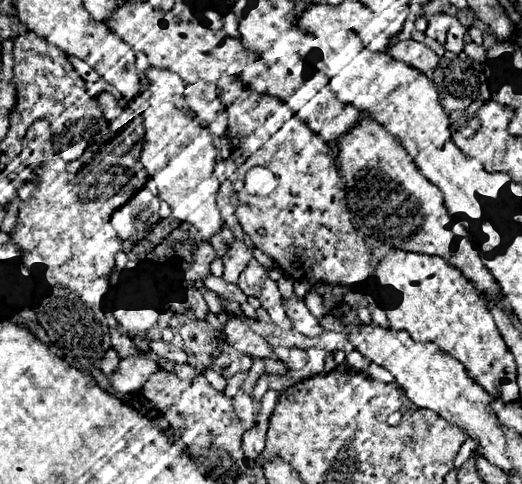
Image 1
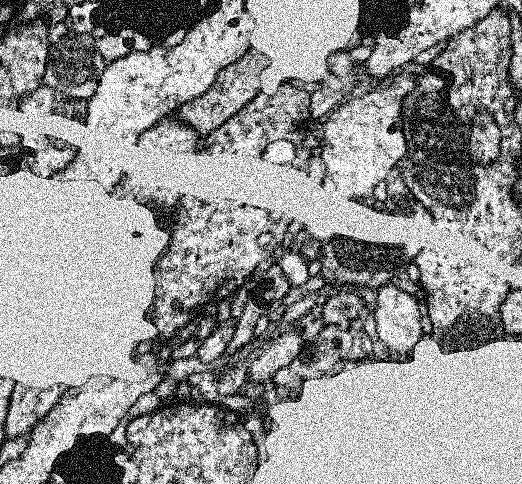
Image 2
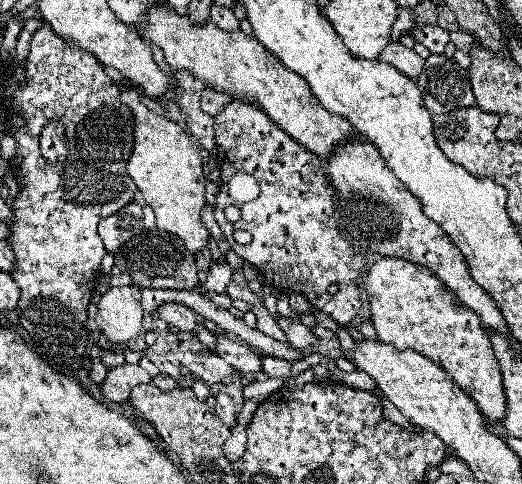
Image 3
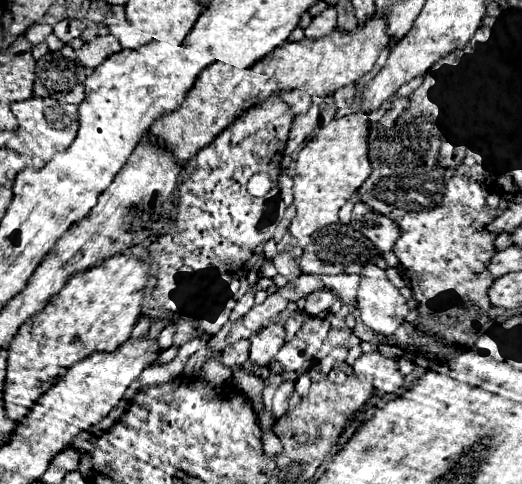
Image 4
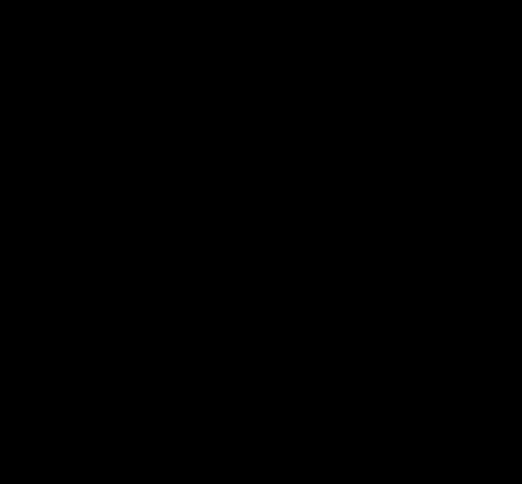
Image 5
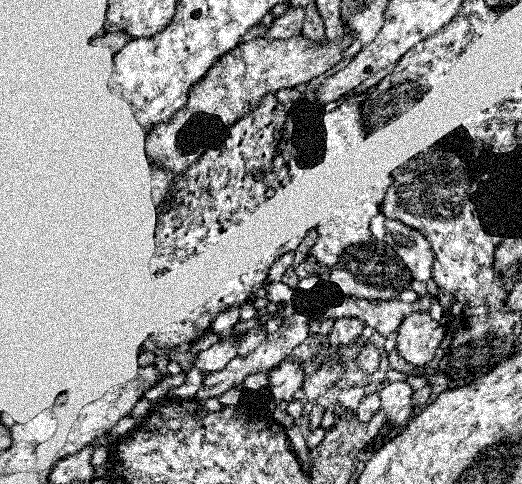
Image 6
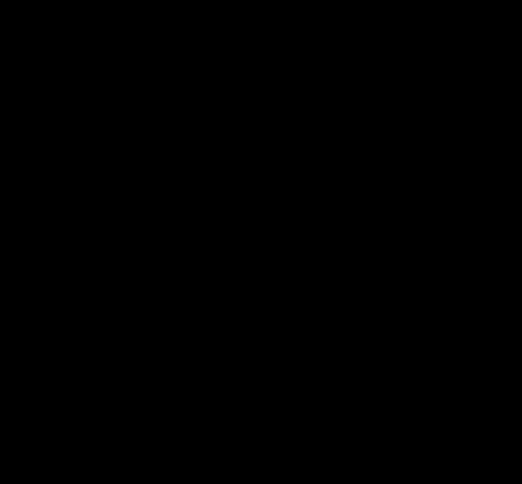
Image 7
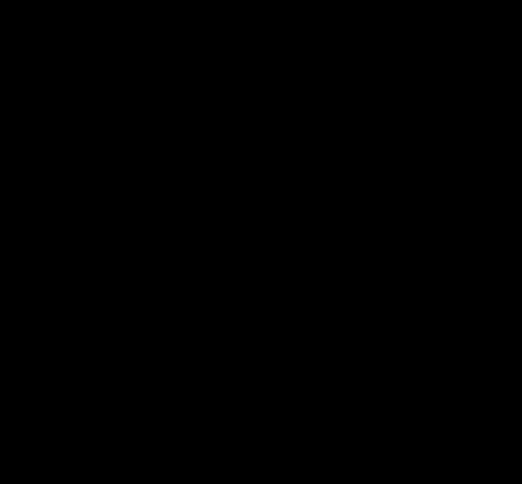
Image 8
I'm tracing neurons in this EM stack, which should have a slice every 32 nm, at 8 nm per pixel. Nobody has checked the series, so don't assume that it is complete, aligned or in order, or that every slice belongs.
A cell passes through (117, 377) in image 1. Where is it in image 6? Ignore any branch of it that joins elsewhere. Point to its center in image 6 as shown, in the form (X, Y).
(396, 397)

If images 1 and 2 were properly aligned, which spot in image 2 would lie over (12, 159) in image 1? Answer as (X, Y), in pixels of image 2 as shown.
(509, 153)

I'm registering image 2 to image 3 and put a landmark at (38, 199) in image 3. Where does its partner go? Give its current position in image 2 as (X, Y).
(494, 205)

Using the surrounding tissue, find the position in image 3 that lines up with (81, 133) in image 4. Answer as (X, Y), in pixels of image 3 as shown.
(432, 142)

